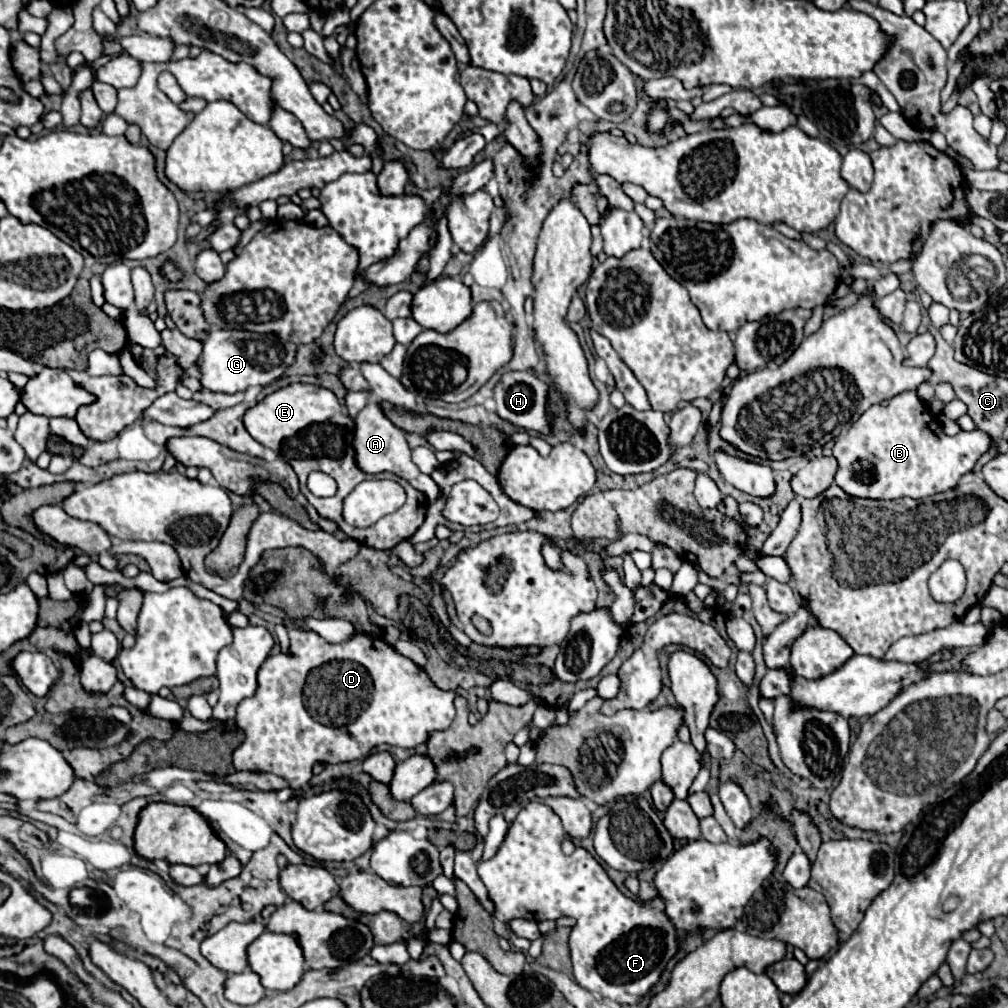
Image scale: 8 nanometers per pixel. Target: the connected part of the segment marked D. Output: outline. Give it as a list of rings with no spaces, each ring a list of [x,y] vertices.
[[[288,629],[289,638],[291,638],[291,654],[271,654],[259,668],[257,672],[257,690],[251,698],[245,698],[239,706],[237,706],[237,726],[245,732],[245,742],[233,752],[233,766],[235,770],[247,770],[247,772],[273,772],[281,778],[285,778],[293,790],[301,790],[303,786],[309,784],[313,772],[313,764],[315,762],[329,762],[329,764],[339,764],[339,762],[351,762],[357,758],[363,758],[371,752],[373,746],[377,744],[393,744],[393,746],[401,746],[401,748],[415,748],[419,744],[425,744],[429,732],[435,730],[447,730],[455,718],[455,706],[453,706],[453,698],[455,692],[445,692],[439,690],[431,678],[427,678],[427,672],[419,666],[415,666],[409,658],[403,658],[397,650],[393,650],[389,644],[383,642],[383,638],[379,636],[371,636],[371,634],[355,634],[353,638],[349,638],[347,642],[341,644],[329,644],[325,642],[319,634],[311,632],[311,630]]]

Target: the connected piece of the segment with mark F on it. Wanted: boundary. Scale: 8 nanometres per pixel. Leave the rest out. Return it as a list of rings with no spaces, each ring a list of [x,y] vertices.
[[[529,802],[519,814],[517,818],[509,824],[509,830],[507,830],[507,836],[505,836],[505,842],[501,844],[501,848],[497,850],[497,854],[487,860],[487,862],[479,862],[477,870],[479,870],[479,878],[483,880],[487,892],[489,892],[489,900],[493,902],[495,906],[495,918],[499,918],[501,922],[509,922],[513,918],[525,918],[525,920],[533,920],[533,922],[541,922],[541,920],[557,920],[561,916],[571,916],[577,920],[577,924],[573,926],[571,934],[569,936],[569,948],[571,948],[571,958],[573,958],[573,976],[577,980],[577,984],[581,984],[585,990],[591,990],[595,994],[599,994],[601,998],[609,998],[613,1002],[619,1002],[619,1004],[637,1004],[641,1000],[641,996],[645,996],[649,992],[649,988],[659,980],[661,972],[665,970],[669,958],[677,952],[677,936],[675,936],[675,928],[671,926],[671,920],[667,918],[665,910],[663,910],[663,898],[653,898],[651,900],[651,906],[641,906],[629,898],[625,898],[617,886],[611,882],[611,878],[605,874],[605,870],[601,868],[601,864],[583,848],[577,848],[571,856],[565,856],[561,852],[561,833],[564,833],[561,820],[549,806],[541,804],[541,802]]]

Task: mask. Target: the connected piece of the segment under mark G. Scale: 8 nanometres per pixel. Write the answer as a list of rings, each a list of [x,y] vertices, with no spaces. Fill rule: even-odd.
[[[215,328],[203,342],[203,354],[199,358],[199,382],[211,392],[235,394],[249,386],[267,386],[277,380],[287,366],[295,360],[295,346],[283,344],[273,334],[261,336],[247,330],[221,330]]]

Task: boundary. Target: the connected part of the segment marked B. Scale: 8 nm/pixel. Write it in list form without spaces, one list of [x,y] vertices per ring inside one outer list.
[[[907,392],[891,398],[887,406],[871,406],[847,432],[835,438],[833,456],[839,464],[835,484],[855,498],[927,498],[953,488],[963,474],[973,470],[989,446],[991,438],[979,430],[947,436],[935,422],[931,408],[915,392]]]

